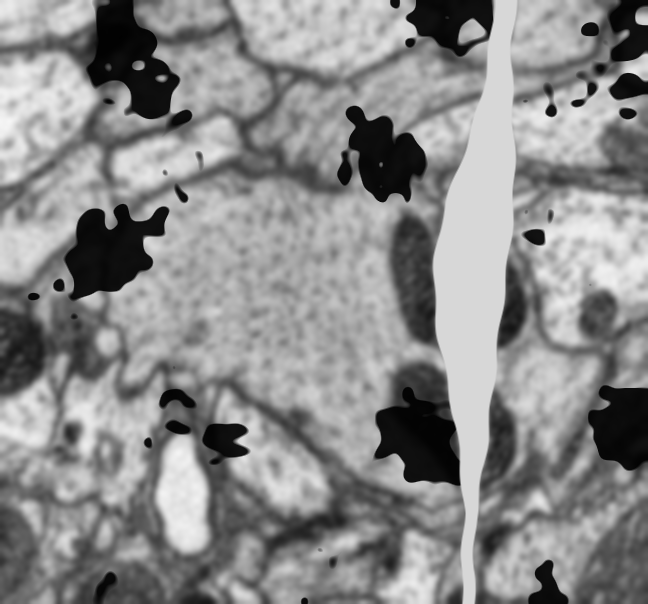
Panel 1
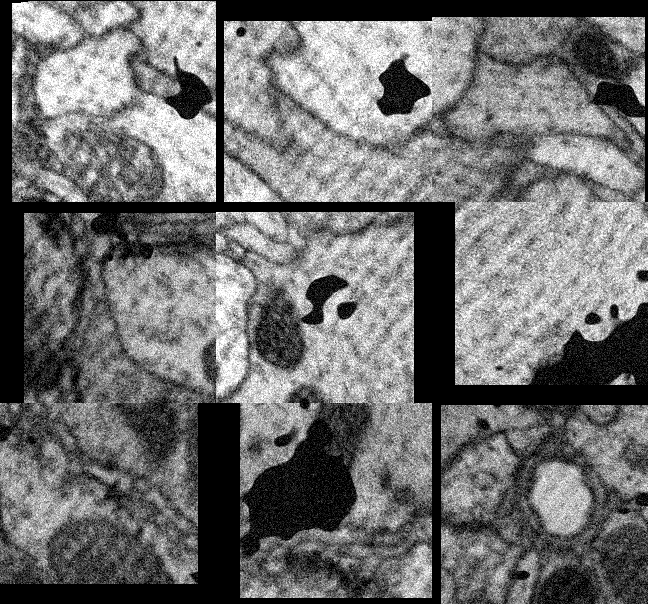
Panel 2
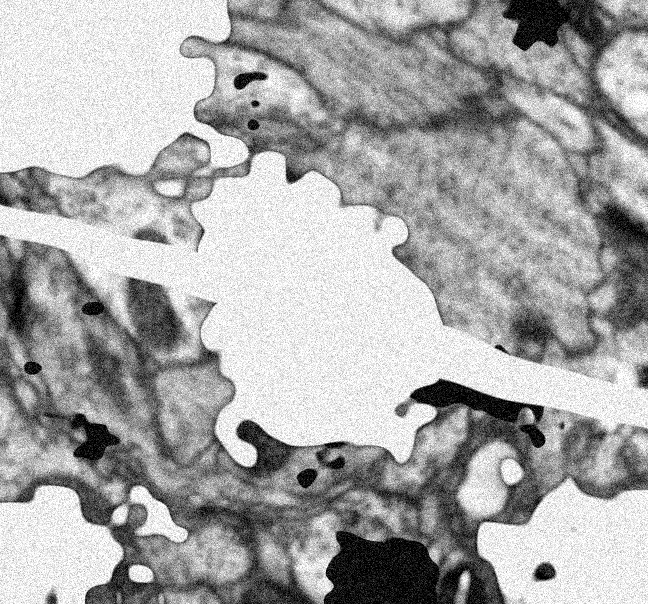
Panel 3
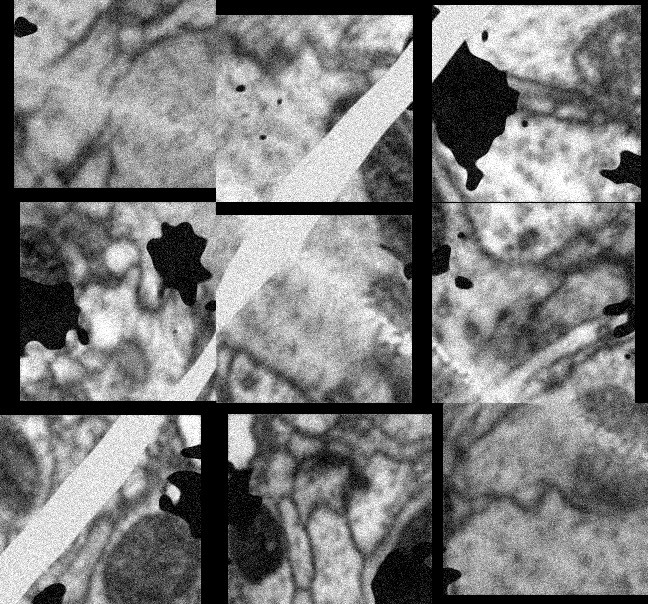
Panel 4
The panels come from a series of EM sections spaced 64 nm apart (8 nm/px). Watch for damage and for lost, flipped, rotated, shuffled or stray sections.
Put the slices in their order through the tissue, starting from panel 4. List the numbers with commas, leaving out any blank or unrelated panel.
4, 1, 3, 2

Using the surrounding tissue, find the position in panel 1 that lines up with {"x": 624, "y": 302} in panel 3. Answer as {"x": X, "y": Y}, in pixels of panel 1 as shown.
{"x": 91, "y": 356}

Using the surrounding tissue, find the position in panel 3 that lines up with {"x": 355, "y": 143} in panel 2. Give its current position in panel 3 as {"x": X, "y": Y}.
{"x": 375, "y": 42}

